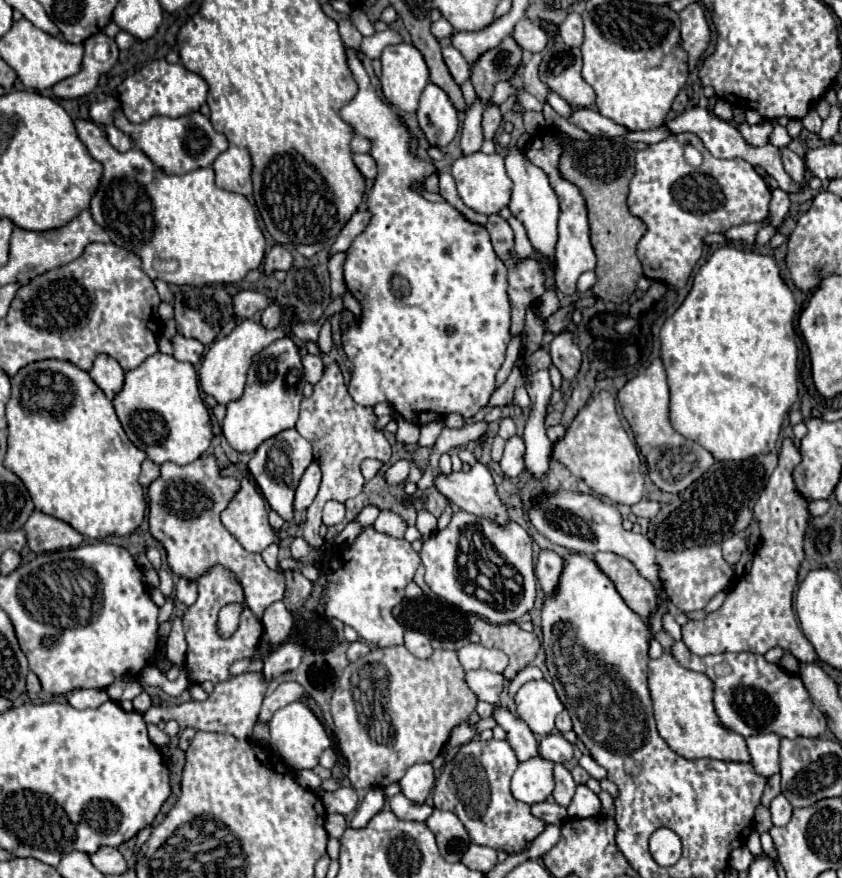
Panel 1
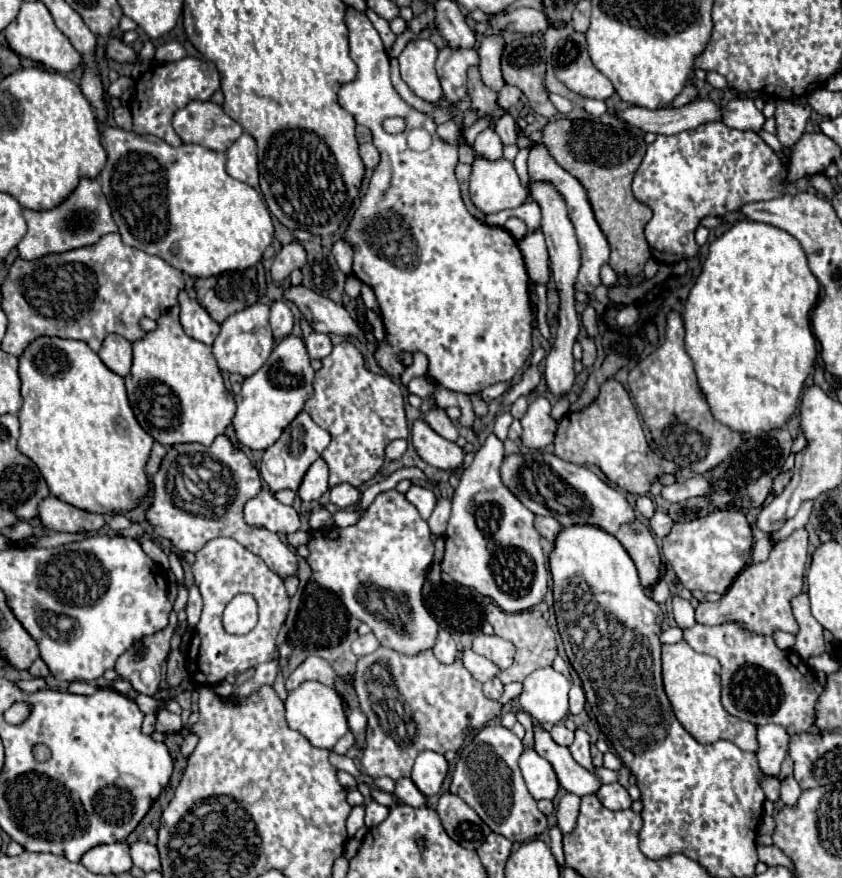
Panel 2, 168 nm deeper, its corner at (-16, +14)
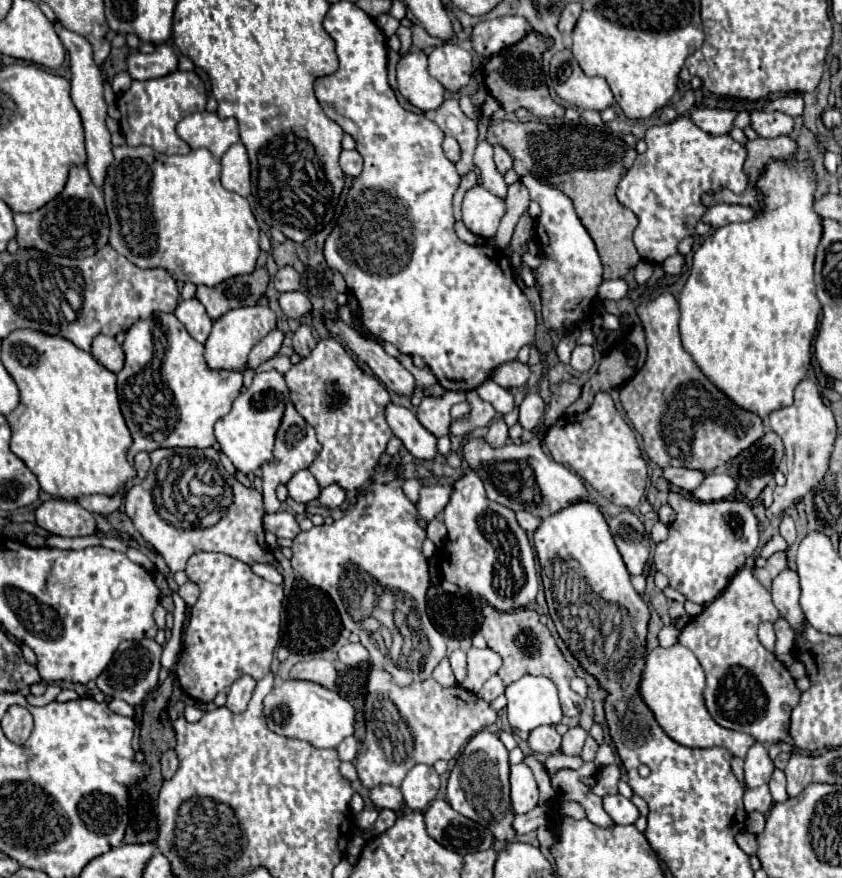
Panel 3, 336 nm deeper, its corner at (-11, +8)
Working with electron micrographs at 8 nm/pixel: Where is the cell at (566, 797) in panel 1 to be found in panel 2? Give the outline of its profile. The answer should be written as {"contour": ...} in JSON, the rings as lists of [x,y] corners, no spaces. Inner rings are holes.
{"contour":[[[576,730],[576,740],[574,744],[570,746],[570,752],[574,756],[574,760],[584,766],[588,772],[594,772],[594,766],[592,766],[592,758],[590,758],[590,736],[584,732],[584,730]]]}

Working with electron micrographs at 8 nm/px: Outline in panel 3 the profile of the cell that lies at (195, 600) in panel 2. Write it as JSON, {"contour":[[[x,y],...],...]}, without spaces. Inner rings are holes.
{"contour":[[[187,580],[183,586],[179,586],[177,594],[185,600],[187,606],[191,606],[191,604],[195,604],[195,600],[197,600],[197,596],[199,596],[199,586],[197,586],[195,582]]]}

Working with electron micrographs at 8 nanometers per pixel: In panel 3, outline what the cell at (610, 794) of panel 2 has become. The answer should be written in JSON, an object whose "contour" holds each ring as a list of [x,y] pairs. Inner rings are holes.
{"contour":[[[621,794],[605,796],[605,798],[603,798],[603,806],[605,806],[605,812],[613,818],[615,824],[627,826],[627,824],[635,824],[637,818],[639,818],[637,806],[635,806],[631,800],[623,798]]]}

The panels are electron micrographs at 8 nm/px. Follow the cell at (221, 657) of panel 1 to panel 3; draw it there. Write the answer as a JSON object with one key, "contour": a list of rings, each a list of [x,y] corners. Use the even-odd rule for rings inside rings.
{"contour":[[[193,554],[187,560],[185,574],[199,584],[201,594],[199,600],[191,606],[189,624],[185,628],[185,650],[181,654],[181,660],[177,664],[177,678],[185,694],[189,694],[195,700],[201,702],[213,702],[213,698],[223,692],[227,694],[231,684],[241,678],[243,674],[251,676],[253,680],[261,680],[273,660],[273,650],[279,640],[279,614],[281,614],[281,598],[283,598],[283,586],[271,584],[251,572],[251,566],[223,554]]]}

